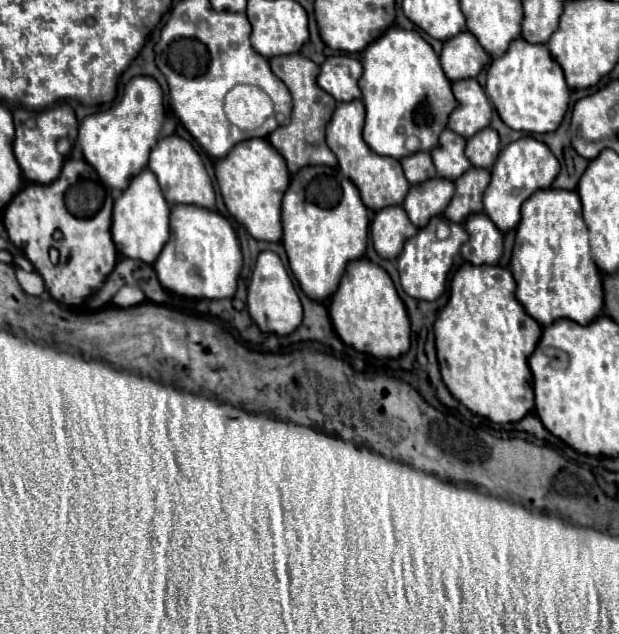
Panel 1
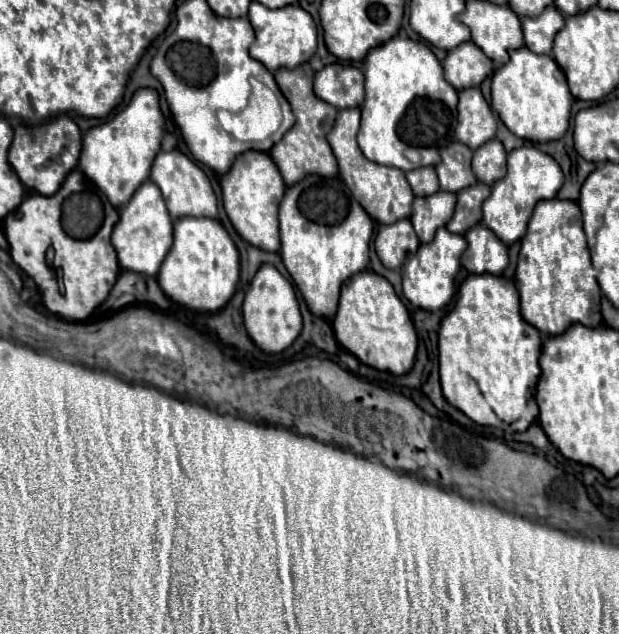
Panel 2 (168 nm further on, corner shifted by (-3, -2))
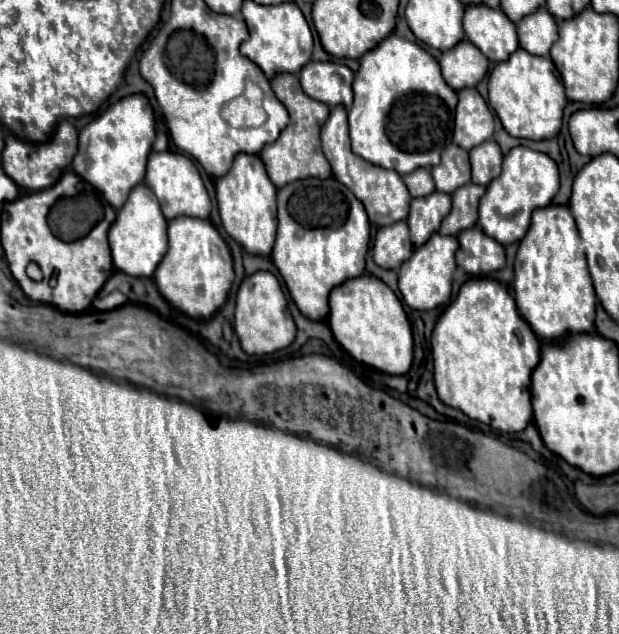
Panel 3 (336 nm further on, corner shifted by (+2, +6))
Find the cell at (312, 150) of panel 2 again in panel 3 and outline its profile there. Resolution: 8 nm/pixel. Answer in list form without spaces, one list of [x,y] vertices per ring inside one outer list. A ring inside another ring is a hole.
[[[287,72],[277,74],[271,80],[271,88],[277,94],[277,98],[287,106],[289,116],[291,116],[289,126],[279,134],[279,138],[275,142],[267,144],[259,154],[261,160],[267,166],[267,174],[269,174],[271,182],[277,188],[281,188],[287,182],[293,182],[293,180],[299,180],[299,178],[309,178],[309,176],[329,178],[331,176],[331,166],[329,166],[329,162],[327,162],[327,158],[321,150],[321,138],[319,138],[319,130],[321,130],[323,122],[327,120],[329,106],[319,102],[319,100],[309,98],[303,92],[297,74],[287,74]]]

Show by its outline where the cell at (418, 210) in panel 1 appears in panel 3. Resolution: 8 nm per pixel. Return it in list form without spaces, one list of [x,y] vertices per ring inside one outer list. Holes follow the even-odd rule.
[[[433,192],[423,198],[411,200],[409,210],[409,230],[411,230],[411,242],[415,246],[421,246],[427,242],[427,238],[439,230],[441,220],[447,216],[447,210],[451,210],[451,196],[445,192]]]

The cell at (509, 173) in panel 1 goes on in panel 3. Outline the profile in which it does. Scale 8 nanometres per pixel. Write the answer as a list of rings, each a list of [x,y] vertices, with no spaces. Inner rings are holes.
[[[517,146],[503,158],[503,172],[491,180],[485,196],[479,204],[479,226],[483,232],[497,242],[513,244],[527,232],[531,222],[531,212],[539,206],[551,204],[553,196],[559,190],[559,170],[557,164],[543,152]]]

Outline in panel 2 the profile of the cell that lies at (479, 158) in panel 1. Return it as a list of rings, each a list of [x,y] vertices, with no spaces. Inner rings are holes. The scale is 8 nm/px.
[[[494,138],[494,140],[486,142],[484,146],[480,146],[478,150],[474,150],[472,170],[478,178],[478,182],[484,182],[488,186],[492,186],[492,182],[498,182],[500,178],[504,178],[506,150],[504,150],[502,142]]]

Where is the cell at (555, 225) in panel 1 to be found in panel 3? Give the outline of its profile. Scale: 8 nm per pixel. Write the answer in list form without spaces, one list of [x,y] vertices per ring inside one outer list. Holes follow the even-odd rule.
[[[549,204],[533,212],[531,226],[519,242],[513,292],[519,314],[545,342],[559,342],[563,334],[567,334],[567,330],[595,330],[593,322],[597,296],[591,284],[585,248],[581,244],[569,206]]]

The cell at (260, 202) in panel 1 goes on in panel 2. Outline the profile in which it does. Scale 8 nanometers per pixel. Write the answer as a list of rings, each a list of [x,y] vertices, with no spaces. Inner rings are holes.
[[[254,150],[240,154],[230,172],[224,174],[224,178],[220,180],[220,186],[226,214],[236,232],[242,236],[242,240],[250,242],[260,250],[278,252],[280,250],[278,206],[284,196],[286,184],[272,158],[266,152],[254,152]]]

